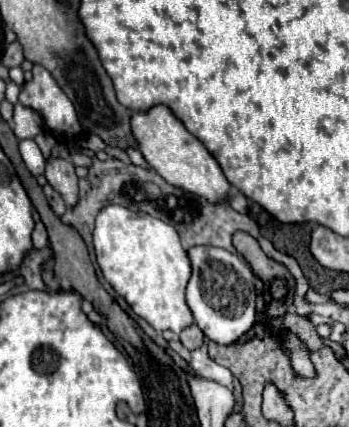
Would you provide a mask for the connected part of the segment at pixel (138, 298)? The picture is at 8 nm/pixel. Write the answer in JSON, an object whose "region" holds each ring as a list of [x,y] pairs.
{"region":[[[106,205],[96,217],[94,249],[106,281],[132,311],[146,319],[156,331],[170,329],[180,333],[194,323],[192,311],[184,299],[192,265],[172,225],[148,213],[134,213],[122,205]]]}

